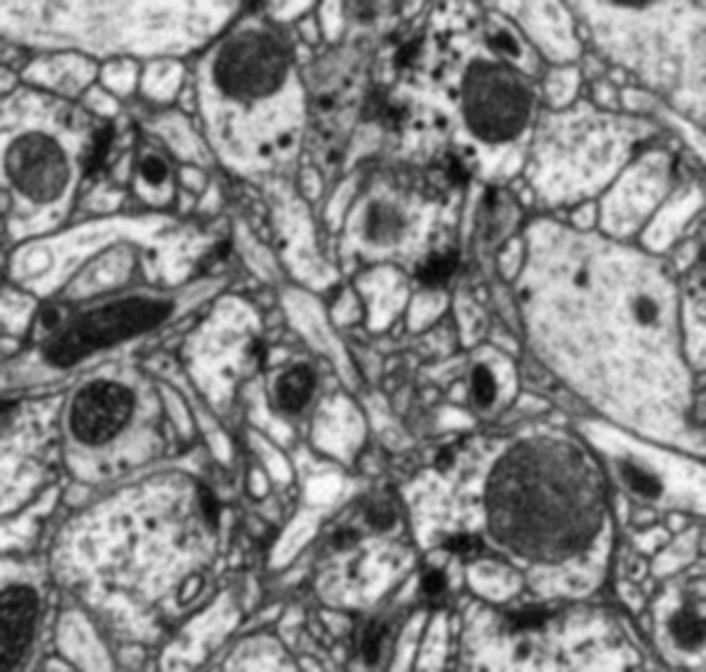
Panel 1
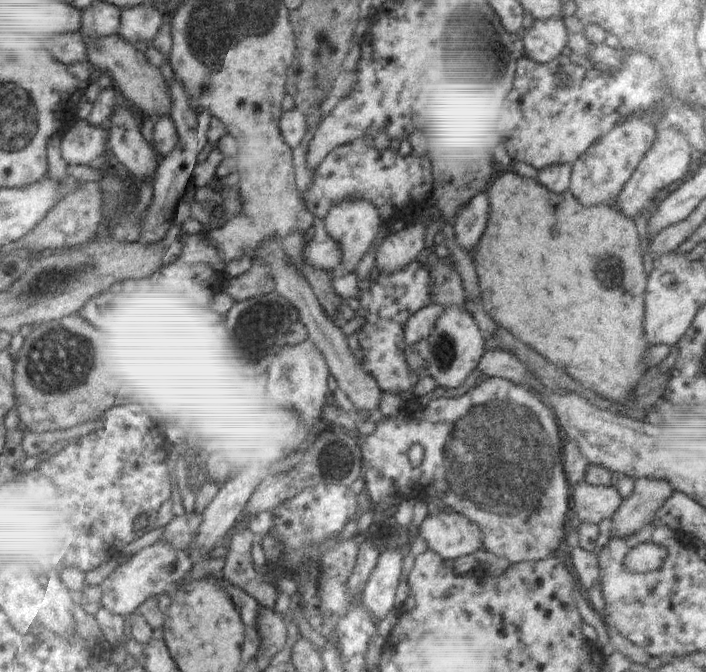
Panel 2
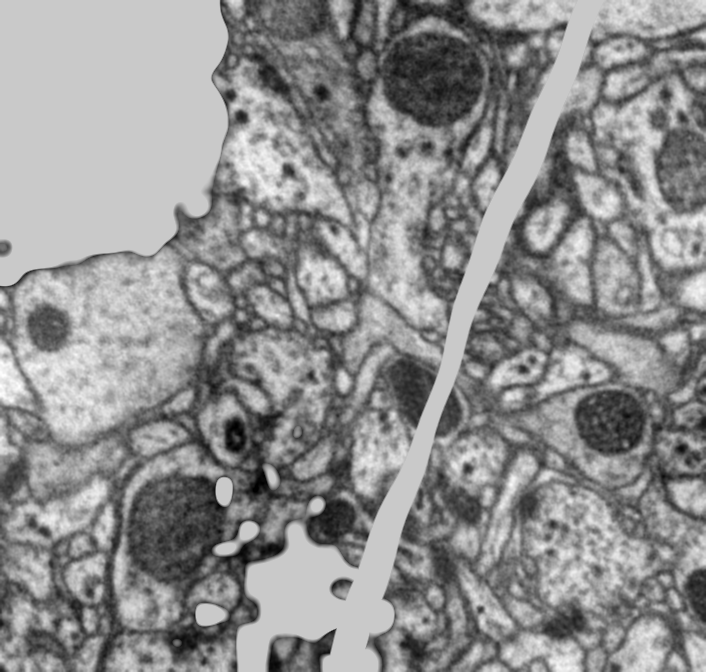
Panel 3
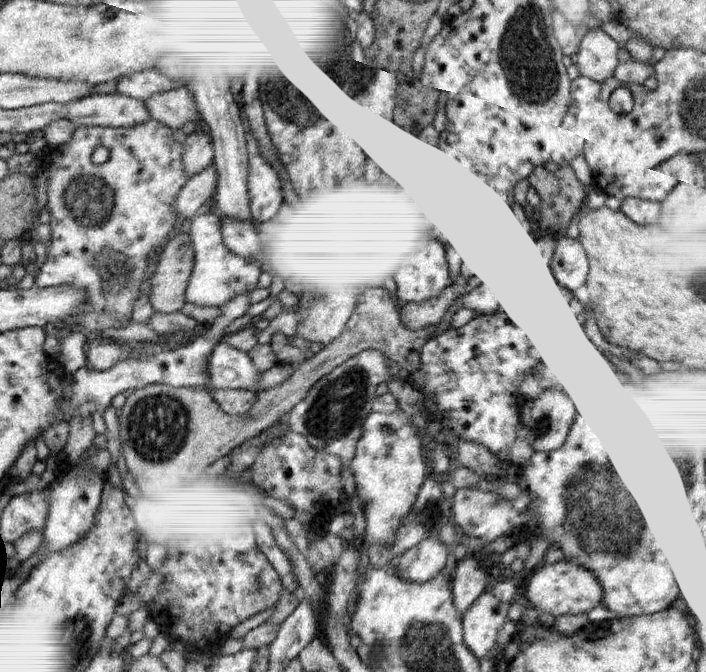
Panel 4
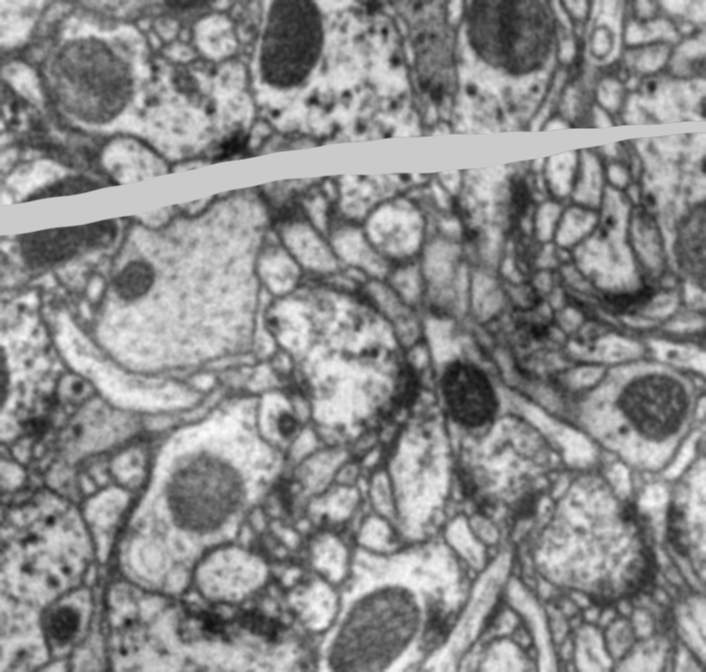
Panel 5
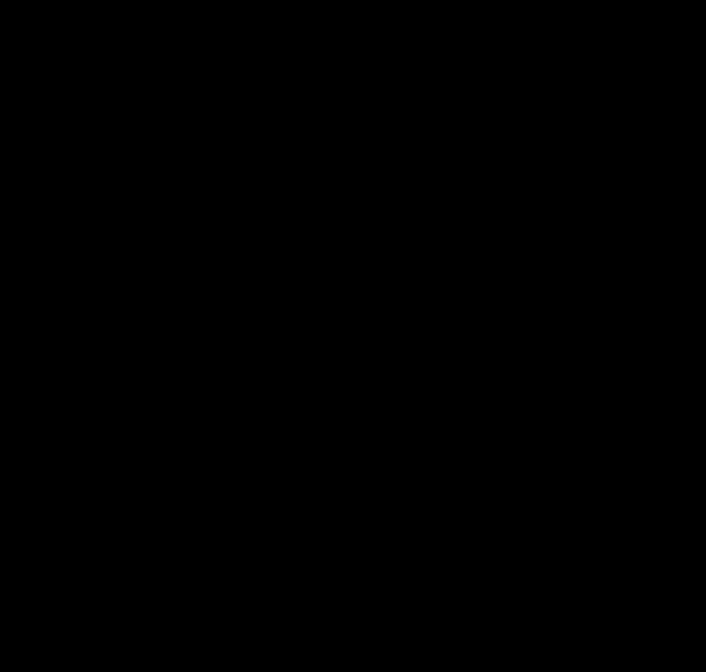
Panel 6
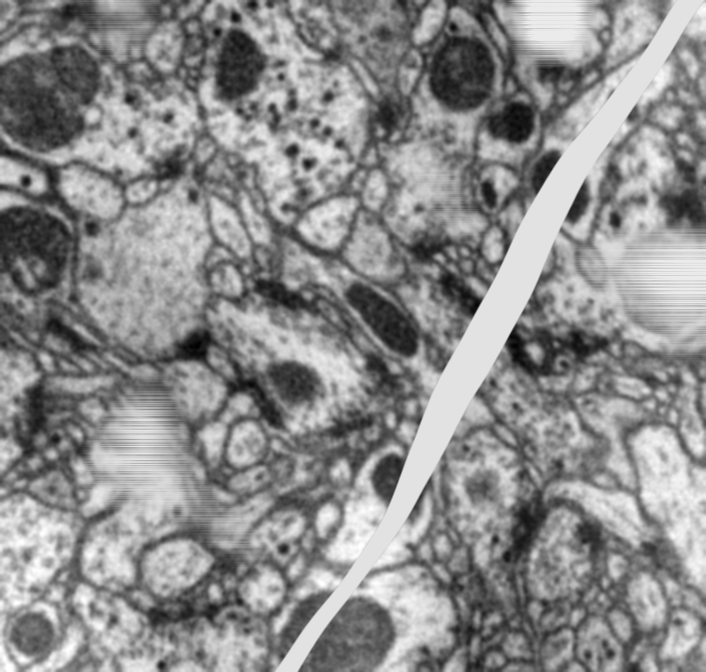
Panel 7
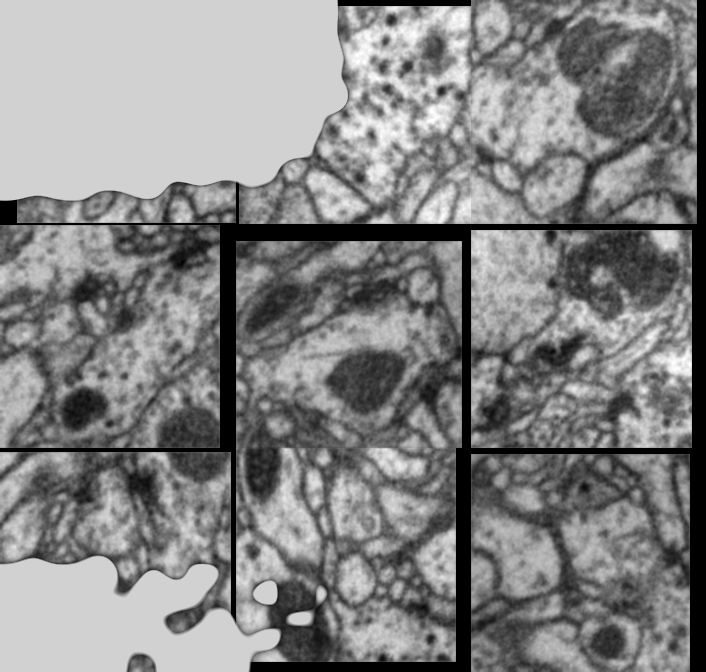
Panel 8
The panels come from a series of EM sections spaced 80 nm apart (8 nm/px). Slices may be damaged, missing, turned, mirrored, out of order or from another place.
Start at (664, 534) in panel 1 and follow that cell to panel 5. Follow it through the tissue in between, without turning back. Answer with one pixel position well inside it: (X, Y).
(103, 511)

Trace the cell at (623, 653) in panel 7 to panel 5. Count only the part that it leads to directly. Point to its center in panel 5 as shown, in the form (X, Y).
(618, 637)

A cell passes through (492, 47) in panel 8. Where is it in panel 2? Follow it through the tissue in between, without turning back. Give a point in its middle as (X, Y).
(544, 42)

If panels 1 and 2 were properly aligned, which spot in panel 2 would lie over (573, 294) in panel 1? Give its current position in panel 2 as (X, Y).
(545, 254)

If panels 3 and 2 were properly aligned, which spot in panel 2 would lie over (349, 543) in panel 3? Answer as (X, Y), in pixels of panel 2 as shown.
(318, 485)

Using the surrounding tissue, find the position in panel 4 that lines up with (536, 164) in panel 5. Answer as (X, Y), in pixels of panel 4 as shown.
(290, 193)

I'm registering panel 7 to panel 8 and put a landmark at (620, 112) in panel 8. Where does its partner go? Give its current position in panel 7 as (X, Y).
(40, 130)

